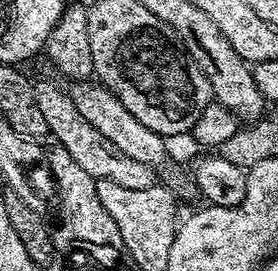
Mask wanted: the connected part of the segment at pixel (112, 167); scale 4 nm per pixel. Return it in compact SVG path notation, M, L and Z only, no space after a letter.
M39 82L35 84L35 97L37 107L45 118L45 126L54 143L65 146L70 156L96 181L117 182L117 186L125 186L129 190L145 190L156 183L156 173L141 162L133 162L133 158L121 154L121 150L117 150L117 146L113 146L113 142L105 138L105 134L93 130L93 126L89 126L89 122L81 118L81 110L77 110L77 106L66 91L62 92L55 84Z

